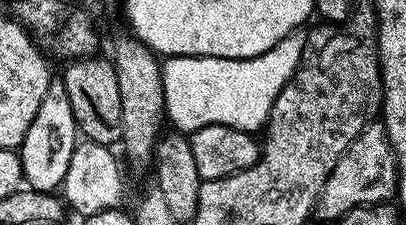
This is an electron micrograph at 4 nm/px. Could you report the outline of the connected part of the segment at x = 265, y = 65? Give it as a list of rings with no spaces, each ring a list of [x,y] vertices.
[[[295,31],[280,39],[280,43],[276,43],[268,51],[255,57],[248,57],[245,61],[223,57],[175,57],[167,60],[162,71],[162,82],[169,124],[174,124],[171,126],[185,135],[195,133],[200,127],[209,125],[227,125],[245,133],[257,134],[270,118],[272,103],[276,103],[276,95],[280,95],[282,88],[297,71],[305,46],[306,33]]]

